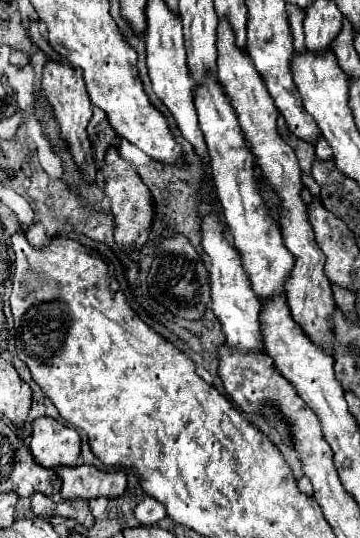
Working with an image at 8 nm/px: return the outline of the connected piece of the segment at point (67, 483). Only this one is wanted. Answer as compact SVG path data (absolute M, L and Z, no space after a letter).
M59 466L55 468L61 478L61 496L63 498L119 498L127 488L127 476L123 470L103 472L95 466Z

